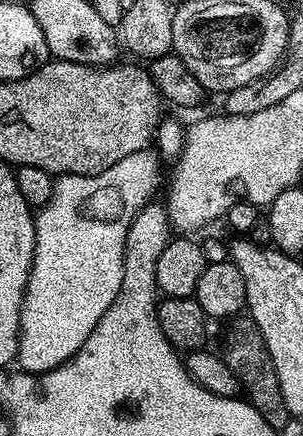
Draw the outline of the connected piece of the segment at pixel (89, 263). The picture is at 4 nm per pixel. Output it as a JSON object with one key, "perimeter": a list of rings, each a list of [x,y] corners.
{"perimeter":[[[150,150],[129,153],[117,165],[96,175],[60,175],[53,197],[35,215],[35,257],[19,322],[17,363],[24,372],[43,375],[71,359],[93,333],[99,318],[121,289],[123,250],[129,225],[137,212],[152,202],[155,191],[155,159]]]}

